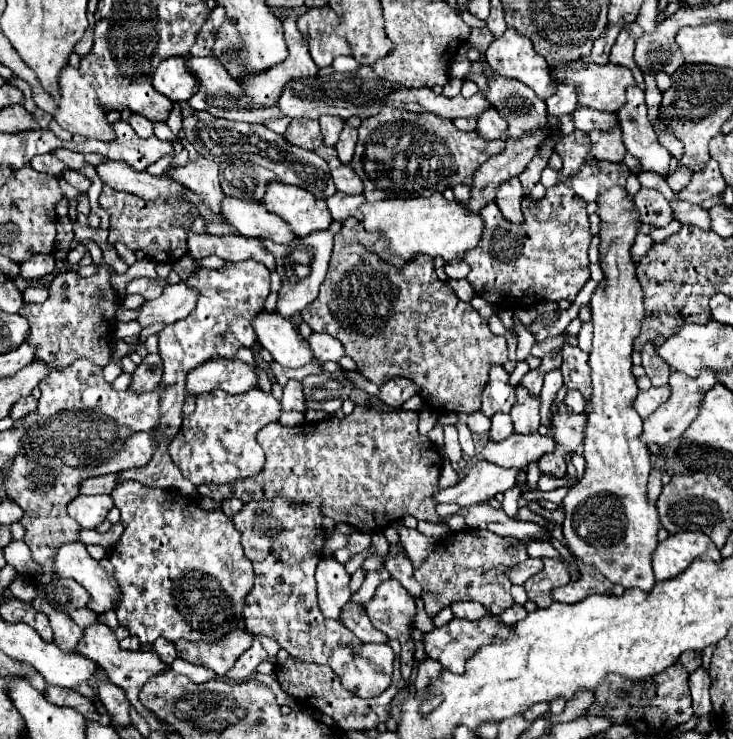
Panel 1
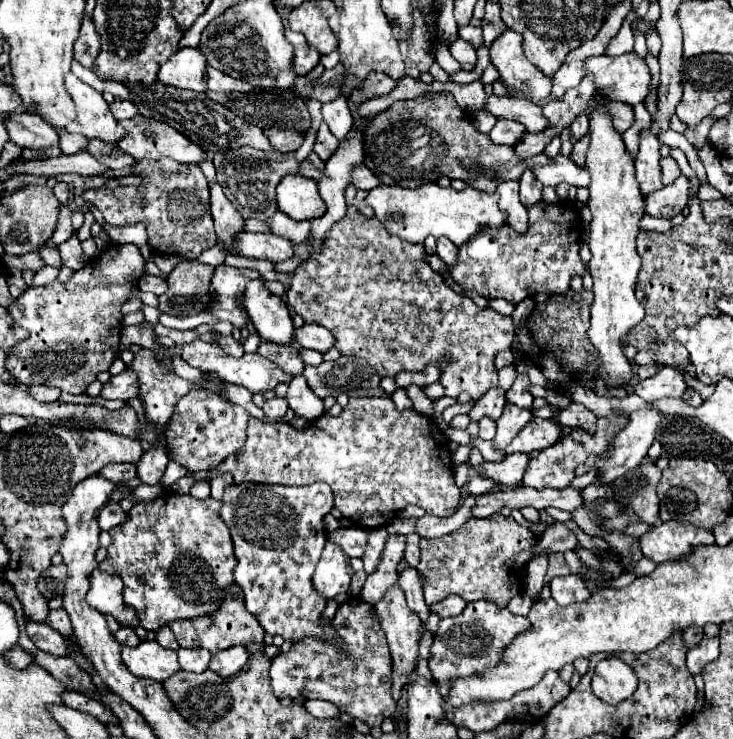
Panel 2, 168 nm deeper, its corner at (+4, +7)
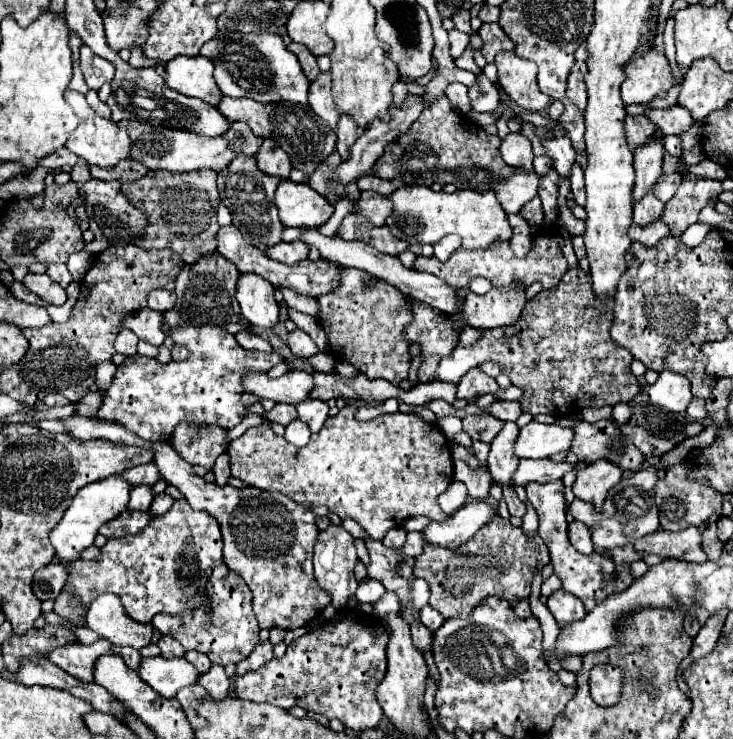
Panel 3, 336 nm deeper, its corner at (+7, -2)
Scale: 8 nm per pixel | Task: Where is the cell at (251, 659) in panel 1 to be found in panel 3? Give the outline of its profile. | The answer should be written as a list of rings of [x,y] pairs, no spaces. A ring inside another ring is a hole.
[[[212,665],[212,669],[206,675],[202,675],[198,683],[208,691],[208,695],[214,701],[224,699],[228,695],[228,689],[230,689],[230,679],[228,679],[224,667],[220,667],[220,665]]]

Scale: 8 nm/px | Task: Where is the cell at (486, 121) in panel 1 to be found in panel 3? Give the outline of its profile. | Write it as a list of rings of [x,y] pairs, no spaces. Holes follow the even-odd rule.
[[[510,133],[510,135],[502,141],[500,153],[502,153],[502,159],[504,159],[508,165],[520,167],[520,169],[526,169],[526,171],[532,169],[534,153],[532,153],[532,147],[530,147],[530,139],[524,137],[522,133]]]

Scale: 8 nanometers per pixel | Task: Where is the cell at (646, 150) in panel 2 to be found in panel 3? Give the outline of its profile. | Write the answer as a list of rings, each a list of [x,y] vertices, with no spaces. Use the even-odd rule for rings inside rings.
[[[652,191],[634,205],[634,223],[636,225],[648,225],[648,223],[654,223],[660,215],[662,215],[662,209],[664,209],[664,203],[658,201]]]

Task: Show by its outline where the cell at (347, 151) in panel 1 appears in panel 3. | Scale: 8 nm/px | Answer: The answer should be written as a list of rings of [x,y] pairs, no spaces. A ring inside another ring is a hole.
[[[320,73],[312,83],[310,83],[310,107],[314,109],[316,115],[320,115],[330,127],[336,129],[338,123],[338,111],[336,103],[332,99],[332,79],[330,73]]]

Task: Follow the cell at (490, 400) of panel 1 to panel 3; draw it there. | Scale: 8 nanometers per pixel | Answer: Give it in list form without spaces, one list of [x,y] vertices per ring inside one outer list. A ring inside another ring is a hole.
[[[484,415],[482,419],[464,419],[462,429],[474,439],[474,441],[486,441],[490,443],[504,427],[500,419],[494,419],[492,415]]]

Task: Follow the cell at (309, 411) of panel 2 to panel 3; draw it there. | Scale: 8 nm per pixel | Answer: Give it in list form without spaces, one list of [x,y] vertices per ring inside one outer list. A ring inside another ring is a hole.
[[[306,399],[296,405],[298,409],[298,419],[302,419],[312,433],[318,433],[328,419],[328,403],[318,401],[318,399]]]

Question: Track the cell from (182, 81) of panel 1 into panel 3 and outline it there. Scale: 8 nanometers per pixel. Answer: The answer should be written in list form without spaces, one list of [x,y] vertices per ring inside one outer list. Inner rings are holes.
[[[176,57],[166,65],[166,85],[182,95],[198,97],[208,105],[222,99],[222,91],[214,81],[214,63],[208,57]]]

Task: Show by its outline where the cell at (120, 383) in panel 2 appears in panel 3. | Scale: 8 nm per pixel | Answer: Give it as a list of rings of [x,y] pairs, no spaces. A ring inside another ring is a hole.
[[[96,391],[96,393],[88,393],[84,395],[78,403],[76,403],[76,409],[74,409],[74,415],[94,415],[98,411],[102,403],[102,393]]]

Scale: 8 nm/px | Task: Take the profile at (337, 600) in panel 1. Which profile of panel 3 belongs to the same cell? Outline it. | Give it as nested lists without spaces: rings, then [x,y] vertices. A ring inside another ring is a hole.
[[[330,525],[328,529],[318,533],[316,545],[314,545],[314,573],[318,579],[318,585],[326,589],[332,595],[332,605],[340,611],[346,607],[346,601],[350,595],[354,595],[358,581],[354,577],[354,567],[358,563],[356,547],[354,547],[354,537],[340,525]]]

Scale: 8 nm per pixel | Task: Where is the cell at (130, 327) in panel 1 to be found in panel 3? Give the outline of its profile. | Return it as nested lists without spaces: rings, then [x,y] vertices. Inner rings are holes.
[[[142,307],[140,311],[128,313],[122,321],[126,329],[138,335],[138,339],[144,339],[146,343],[158,347],[162,345],[166,333],[164,333],[164,315],[160,311],[152,311],[150,307]]]

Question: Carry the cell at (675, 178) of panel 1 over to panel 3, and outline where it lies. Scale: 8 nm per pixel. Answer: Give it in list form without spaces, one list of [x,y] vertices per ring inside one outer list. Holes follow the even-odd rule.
[[[674,173],[674,175],[662,175],[658,179],[658,183],[652,187],[652,193],[662,201],[662,203],[668,203],[668,199],[672,199],[680,187],[680,181],[682,181],[682,175],[680,173]]]

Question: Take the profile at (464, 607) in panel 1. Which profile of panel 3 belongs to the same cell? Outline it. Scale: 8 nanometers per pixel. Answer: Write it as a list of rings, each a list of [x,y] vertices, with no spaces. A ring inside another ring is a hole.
[[[426,605],[422,611],[420,611],[420,621],[434,633],[442,623],[444,623],[444,619],[436,613],[436,609],[432,609],[430,605]]]

